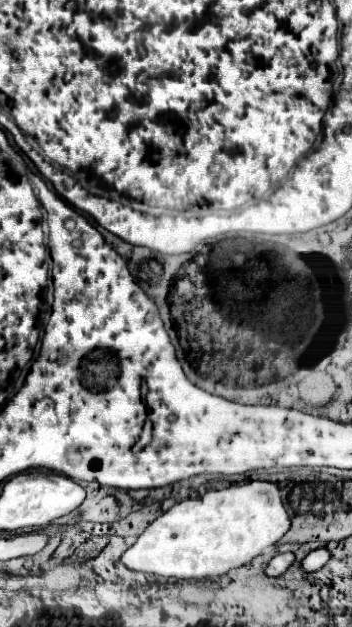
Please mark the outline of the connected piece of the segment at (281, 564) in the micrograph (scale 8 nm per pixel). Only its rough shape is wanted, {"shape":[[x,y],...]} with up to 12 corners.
{"shape":[[279,553],[265,567],[271,577],[283,575],[293,563],[293,553]]}

